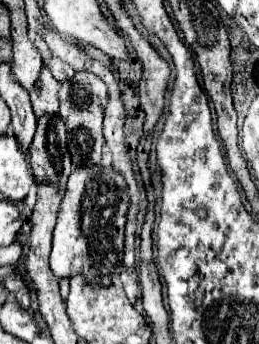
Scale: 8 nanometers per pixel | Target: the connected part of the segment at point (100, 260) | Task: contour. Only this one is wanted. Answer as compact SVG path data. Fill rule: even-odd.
M76 168L70 174L64 200L60 204L54 228L50 270L62 278L84 276L90 284L110 286L112 278L122 272L124 224L128 210L128 192L124 178L112 168Z

